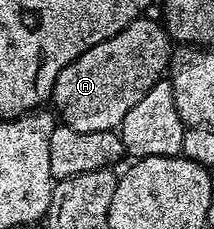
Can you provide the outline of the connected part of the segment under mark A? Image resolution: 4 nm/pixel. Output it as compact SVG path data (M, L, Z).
M144 16L125 26L125 30L119 31L113 38L95 43L85 54L79 55L73 63L63 67L57 76L57 81L54 82L51 102L58 119L70 129L81 133L109 132L118 129L120 122L129 114L129 110L159 79L164 77L170 65L172 51L173 44L170 36L167 35L166 27Z

